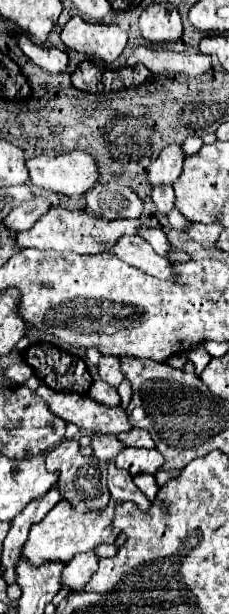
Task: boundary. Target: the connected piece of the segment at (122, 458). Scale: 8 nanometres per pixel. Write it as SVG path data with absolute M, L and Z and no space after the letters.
M125 448L123 452L119 452L115 456L115 464L123 470L127 470L131 476L137 474L155 474L161 466L163 466L163 456L159 456L159 452L153 450L145 450L145 448Z

